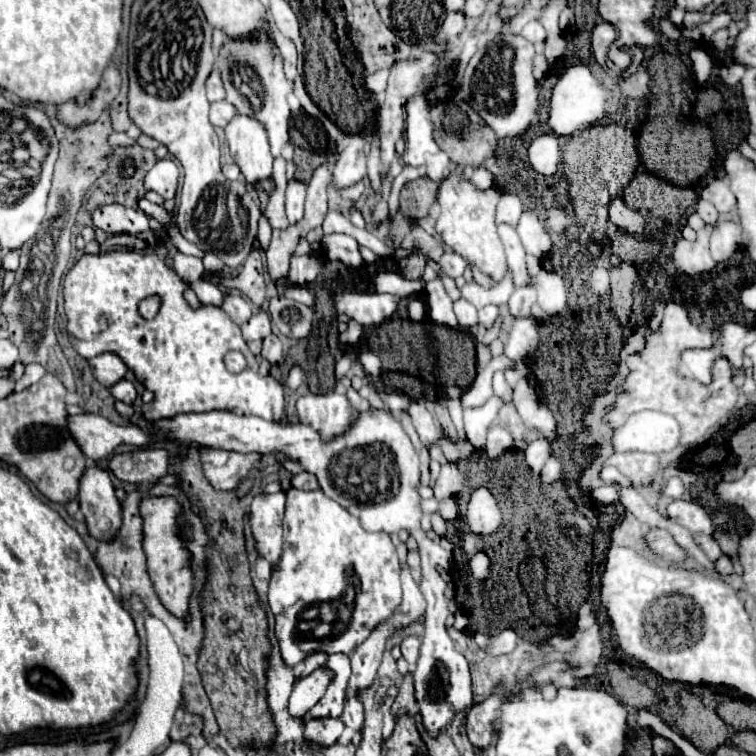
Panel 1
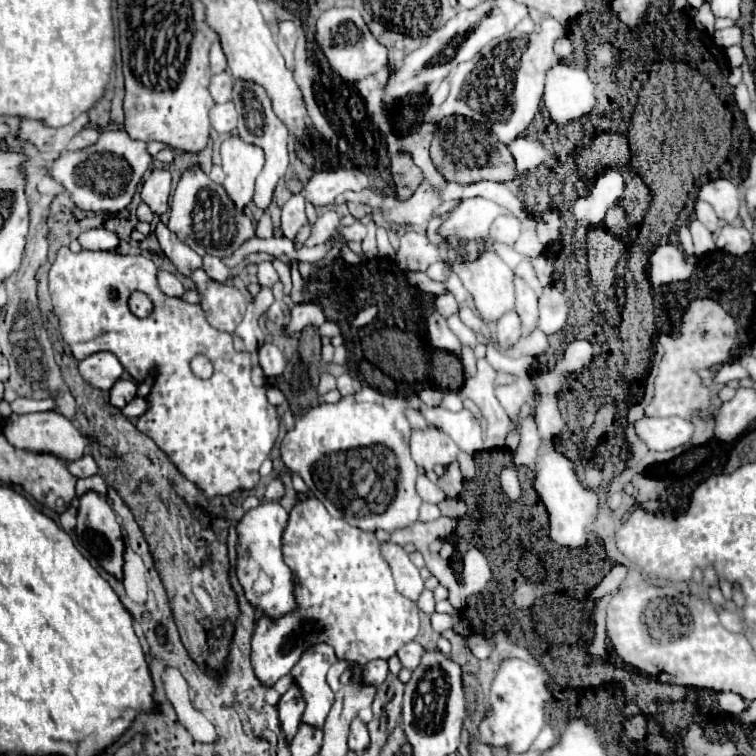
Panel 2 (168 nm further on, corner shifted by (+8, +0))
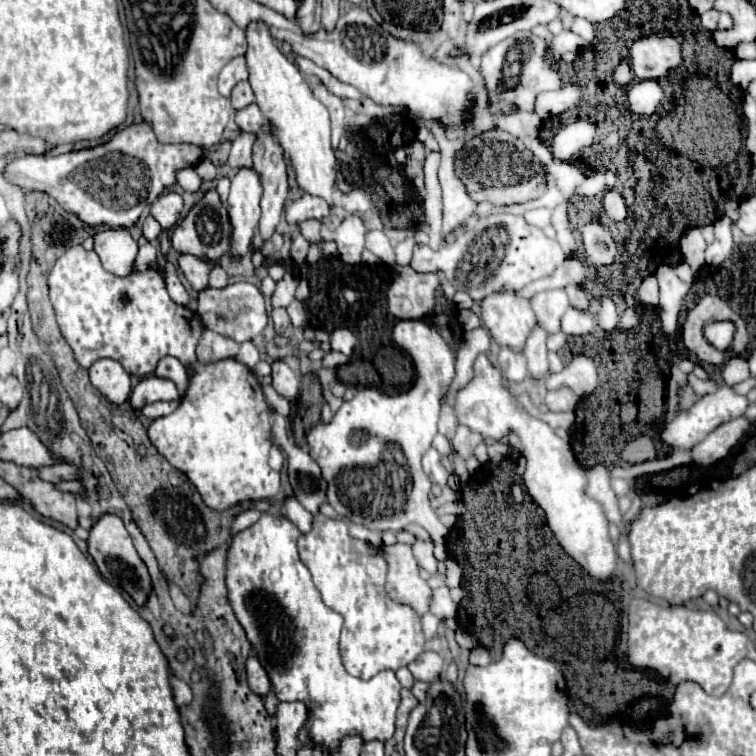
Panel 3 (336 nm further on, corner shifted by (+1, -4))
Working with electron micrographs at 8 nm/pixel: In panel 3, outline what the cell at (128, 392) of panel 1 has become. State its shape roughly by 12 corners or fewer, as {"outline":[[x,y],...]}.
{"outline":[[155,375],[129,395],[131,409],[177,399],[177,387]]}

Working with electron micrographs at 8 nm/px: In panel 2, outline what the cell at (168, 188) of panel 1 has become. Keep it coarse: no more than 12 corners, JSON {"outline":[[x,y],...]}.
{"outline":[[152,171],[142,201],[162,215],[168,209],[170,173]]}

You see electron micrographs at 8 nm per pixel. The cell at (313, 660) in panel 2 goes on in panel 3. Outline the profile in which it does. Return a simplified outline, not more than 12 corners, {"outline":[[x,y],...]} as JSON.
{"outline":[[263,513],[233,537],[227,589],[303,745],[387,741],[393,671],[347,675],[343,617]]}

